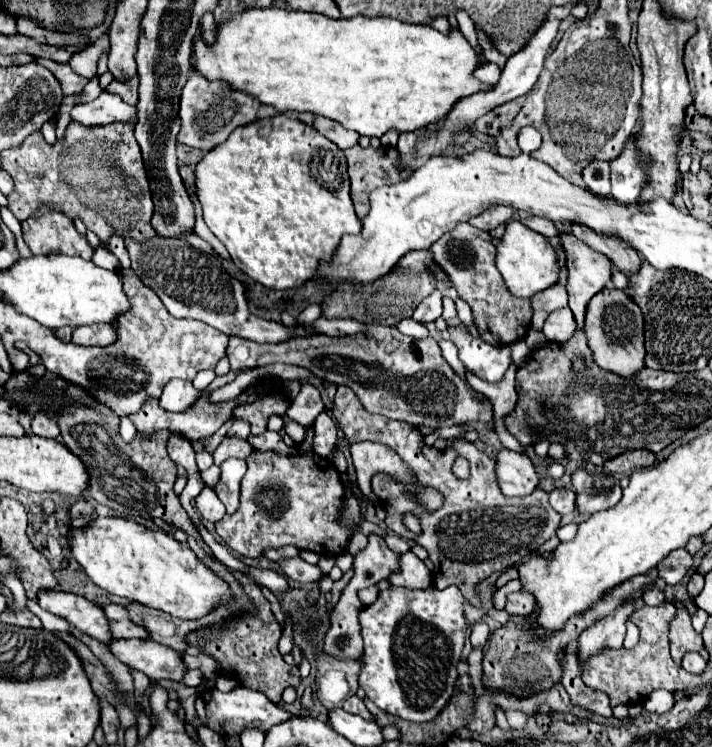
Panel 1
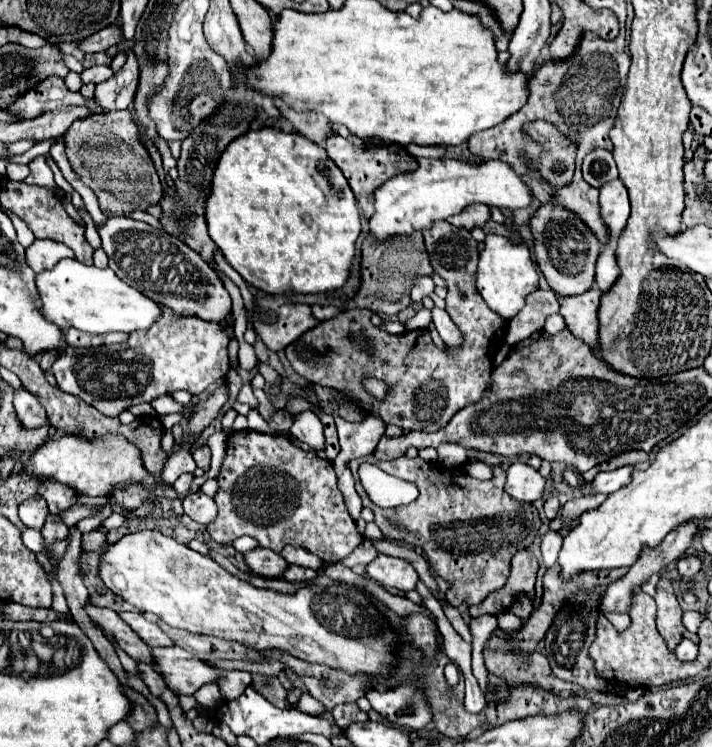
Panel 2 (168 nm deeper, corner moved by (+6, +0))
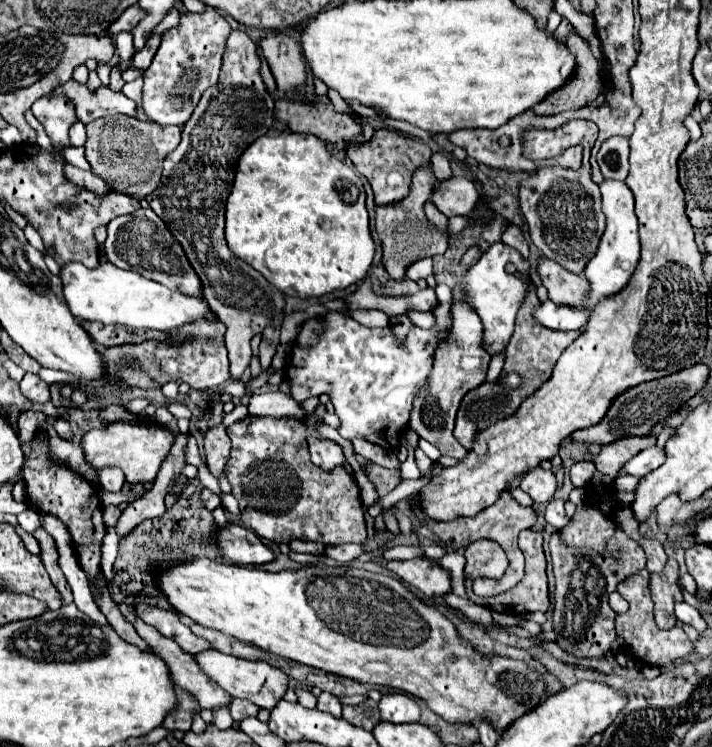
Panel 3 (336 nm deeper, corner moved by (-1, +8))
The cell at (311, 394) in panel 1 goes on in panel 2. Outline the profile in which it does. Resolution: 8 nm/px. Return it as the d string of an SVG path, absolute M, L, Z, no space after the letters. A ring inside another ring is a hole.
M300 412L290 428L290 434L296 436L300 442L308 444L312 450L320 452L326 446L324 440L324 426L314 412Z

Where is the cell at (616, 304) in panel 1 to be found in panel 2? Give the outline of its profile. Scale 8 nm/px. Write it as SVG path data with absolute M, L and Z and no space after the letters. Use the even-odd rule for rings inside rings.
M590 288L578 296L558 296L560 302L560 316L566 322L566 328L588 342L590 348L596 348L598 338L598 322L596 322L596 306L600 304L602 292Z

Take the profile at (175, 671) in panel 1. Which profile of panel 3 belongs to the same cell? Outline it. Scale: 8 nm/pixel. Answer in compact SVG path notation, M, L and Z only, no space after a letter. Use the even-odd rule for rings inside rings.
M203 650L195 654L195 662L199 662L199 668L203 670L203 674L207 674L207 678L219 684L227 694L235 698L247 698L253 704L267 708L267 710L271 710L283 698L283 692L287 688L287 674L283 674L279 668L263 660L251 662L251 660L243 660L243 658L223 654L217 650Z

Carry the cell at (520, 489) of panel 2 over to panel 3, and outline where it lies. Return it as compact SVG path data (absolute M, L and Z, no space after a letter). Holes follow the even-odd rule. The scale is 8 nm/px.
M537 466L523 474L519 488L527 492L533 502L549 502L553 500L553 494L557 490L557 480L551 470L543 470L541 466Z

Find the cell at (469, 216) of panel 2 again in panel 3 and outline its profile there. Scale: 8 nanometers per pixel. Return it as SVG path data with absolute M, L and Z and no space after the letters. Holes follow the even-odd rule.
M451 176L431 194L431 202L449 218L457 214L467 216L479 204L479 192L465 176Z

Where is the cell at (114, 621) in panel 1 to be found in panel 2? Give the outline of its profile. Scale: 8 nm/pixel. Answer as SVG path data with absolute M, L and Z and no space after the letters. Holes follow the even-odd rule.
M120 612L120 616L124 616L124 622L128 622L132 626L132 630L136 630L136 634L140 634L140 638L144 638L144 642L148 642L148 646L174 646L172 638L162 632L162 628L154 622L148 622L142 614L138 612Z

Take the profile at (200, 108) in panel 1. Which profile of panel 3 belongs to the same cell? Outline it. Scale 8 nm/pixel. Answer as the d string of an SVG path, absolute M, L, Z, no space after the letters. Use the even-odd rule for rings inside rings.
M205 6L205 12L201 14L183 8L179 26L163 32L163 42L143 74L143 108L151 120L183 126L191 118L203 92L219 80L221 56L229 32L229 22L213 6Z

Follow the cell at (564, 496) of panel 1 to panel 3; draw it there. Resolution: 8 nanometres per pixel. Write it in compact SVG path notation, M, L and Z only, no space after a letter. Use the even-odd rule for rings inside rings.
M553 498L549 504L547 504L547 512L545 512L545 520L555 526L555 528L563 528L567 526L567 516L565 516L565 500L559 500L559 498Z

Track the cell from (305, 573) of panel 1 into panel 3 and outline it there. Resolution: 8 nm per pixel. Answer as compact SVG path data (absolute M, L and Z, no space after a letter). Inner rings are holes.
M239 524L219 530L219 548L225 560L241 566L261 566L275 560L275 552L255 532Z

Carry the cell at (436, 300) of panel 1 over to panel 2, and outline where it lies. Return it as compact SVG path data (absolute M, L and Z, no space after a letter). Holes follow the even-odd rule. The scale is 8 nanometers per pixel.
M420 276L420 278L416 280L416 284L412 286L412 300L420 302L420 300L422 300L424 296L428 296L432 290L434 290L432 278L430 278L430 276Z

